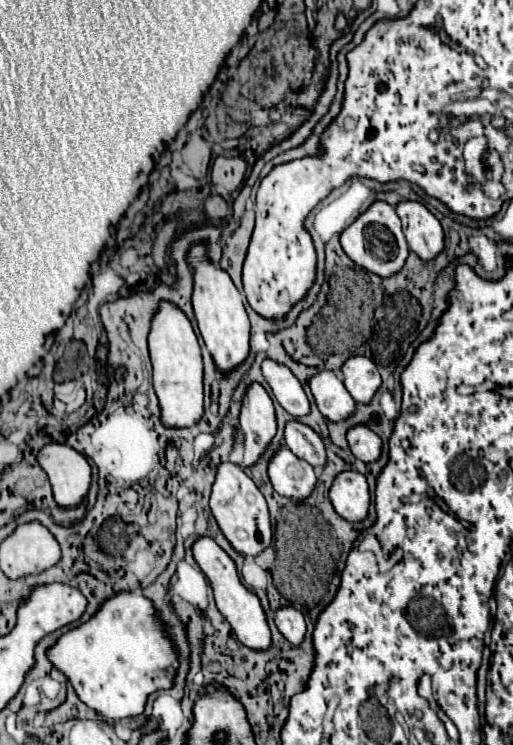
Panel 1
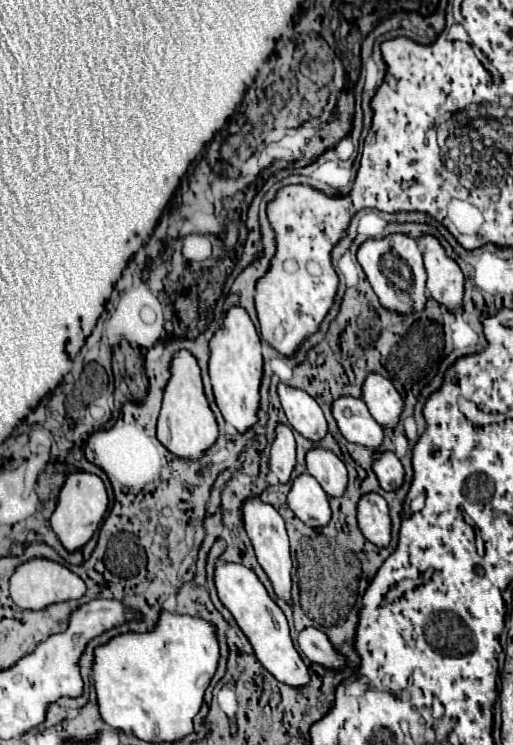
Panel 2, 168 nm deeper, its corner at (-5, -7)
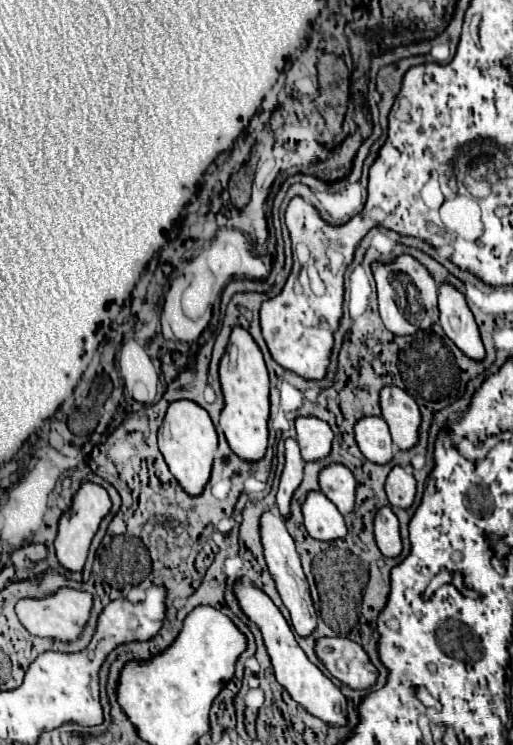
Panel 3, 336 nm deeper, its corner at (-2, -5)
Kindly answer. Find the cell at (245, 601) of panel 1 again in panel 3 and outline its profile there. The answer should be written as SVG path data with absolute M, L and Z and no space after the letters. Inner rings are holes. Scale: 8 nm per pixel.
M237 584L235 586L239 604L243 608L243 612L261 628L263 632L263 640L267 646L267 652L271 656L273 668L275 668L275 678L277 682L291 694L291 698L301 704L307 712L311 712L313 716L317 716L319 720L327 722L331 728L341 728L347 726L347 698L341 694L341 690L305 656L305 652L299 648L295 634L291 632L287 620L283 618L283 614L279 612L279 608L271 602L271 598L261 592L255 586L245 586L245 584Z

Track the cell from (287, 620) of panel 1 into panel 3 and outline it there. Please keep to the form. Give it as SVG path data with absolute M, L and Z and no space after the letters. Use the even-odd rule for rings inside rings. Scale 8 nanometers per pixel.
M321 638L317 642L317 656L323 660L327 670L337 680L341 680L343 684L347 684L353 690L369 690L377 684L377 668L371 664L367 652L349 638Z

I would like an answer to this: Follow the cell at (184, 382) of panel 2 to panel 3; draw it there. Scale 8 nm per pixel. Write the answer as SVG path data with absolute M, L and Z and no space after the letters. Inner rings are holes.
M191 400L173 402L159 428L159 450L183 492L189 496L201 496L211 478L211 464L217 450L217 432L209 414Z

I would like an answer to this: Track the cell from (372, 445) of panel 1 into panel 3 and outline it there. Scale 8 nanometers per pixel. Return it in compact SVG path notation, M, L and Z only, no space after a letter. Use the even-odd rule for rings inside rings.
M395 466L387 476L385 492L387 492L387 498L389 498L391 506L407 510L407 508L411 508L411 504L415 500L417 482L415 482L411 472L407 472L401 466Z

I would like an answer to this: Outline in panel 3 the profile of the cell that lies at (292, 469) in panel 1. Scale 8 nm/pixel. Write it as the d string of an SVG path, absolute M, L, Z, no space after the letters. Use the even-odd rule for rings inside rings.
M309 492L303 504L303 516L305 516L305 528L309 536L315 540L331 542L347 534L347 524L343 514L321 492Z

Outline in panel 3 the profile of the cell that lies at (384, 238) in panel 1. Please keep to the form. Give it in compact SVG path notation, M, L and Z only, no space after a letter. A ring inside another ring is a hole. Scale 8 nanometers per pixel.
M403 254L393 264L373 264L373 274L377 282L381 320L389 332L395 336L407 336L417 330L429 330L439 320L437 282L413 256Z

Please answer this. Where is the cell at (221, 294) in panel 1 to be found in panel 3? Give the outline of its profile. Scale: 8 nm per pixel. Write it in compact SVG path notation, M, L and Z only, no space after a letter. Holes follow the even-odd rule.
M235 328L219 364L221 388L225 394L225 408L221 412L221 428L225 432L229 448L245 462L257 462L265 456L269 440L269 374L263 354L251 334L243 328Z

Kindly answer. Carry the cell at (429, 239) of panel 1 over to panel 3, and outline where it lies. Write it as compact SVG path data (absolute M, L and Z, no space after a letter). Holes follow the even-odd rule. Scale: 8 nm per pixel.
M439 284L439 324L449 340L471 360L485 358L485 346L479 336L477 322L463 298L463 294L451 284Z

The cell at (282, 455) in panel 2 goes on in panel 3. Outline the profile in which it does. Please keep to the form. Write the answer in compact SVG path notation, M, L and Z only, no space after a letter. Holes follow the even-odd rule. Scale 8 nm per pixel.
M289 438L285 442L285 468L281 474L281 484L277 490L277 514L287 520L291 516L291 498L295 494L295 490L299 488L301 480L303 480L303 466L305 462L299 456L299 446L293 438Z

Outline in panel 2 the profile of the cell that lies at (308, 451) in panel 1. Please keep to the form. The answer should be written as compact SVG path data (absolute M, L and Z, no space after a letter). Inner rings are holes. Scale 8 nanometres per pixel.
M310 448L306 452L306 470L318 480L328 496L342 496L348 482L348 472L342 460L324 448Z

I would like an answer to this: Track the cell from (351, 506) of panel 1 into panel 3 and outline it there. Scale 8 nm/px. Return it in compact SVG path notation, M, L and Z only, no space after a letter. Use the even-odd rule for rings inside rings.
M381 508L375 518L375 540L383 556L395 558L401 554L403 544L399 536L399 520L391 508Z

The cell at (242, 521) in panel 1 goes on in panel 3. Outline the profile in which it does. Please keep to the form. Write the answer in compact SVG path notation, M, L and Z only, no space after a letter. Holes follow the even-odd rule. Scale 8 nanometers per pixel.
M265 512L261 516L261 542L263 542L269 572L275 578L277 590L279 590L279 594L283 598L283 604L291 612L291 622L293 622L295 632L299 636L303 636L303 638L311 636L315 632L315 628L317 628L317 610L313 606L309 582L307 582L307 576L305 576L303 568L301 568L301 560L299 560L299 554L295 550L295 542L291 538L291 534L287 532L285 522L281 518L277 518L273 512Z

